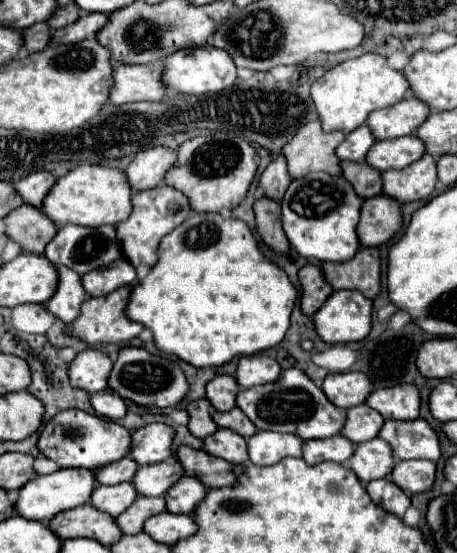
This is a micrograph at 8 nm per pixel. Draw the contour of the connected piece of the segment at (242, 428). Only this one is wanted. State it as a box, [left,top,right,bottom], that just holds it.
[213,407,257,439]

